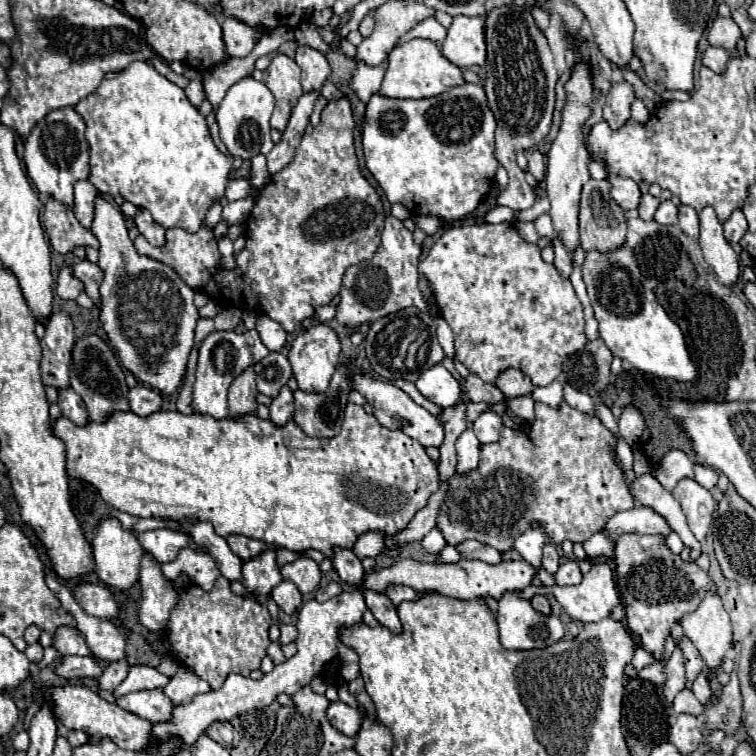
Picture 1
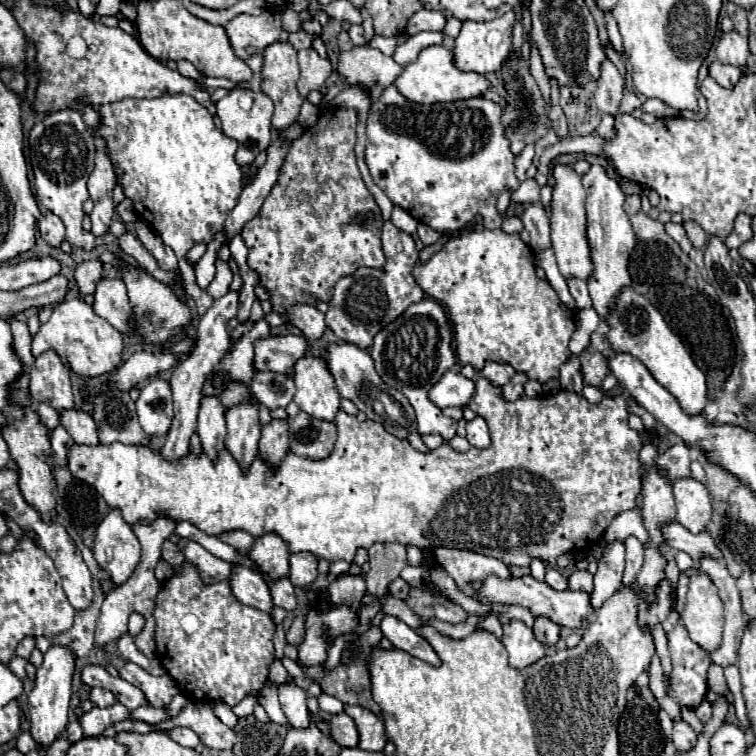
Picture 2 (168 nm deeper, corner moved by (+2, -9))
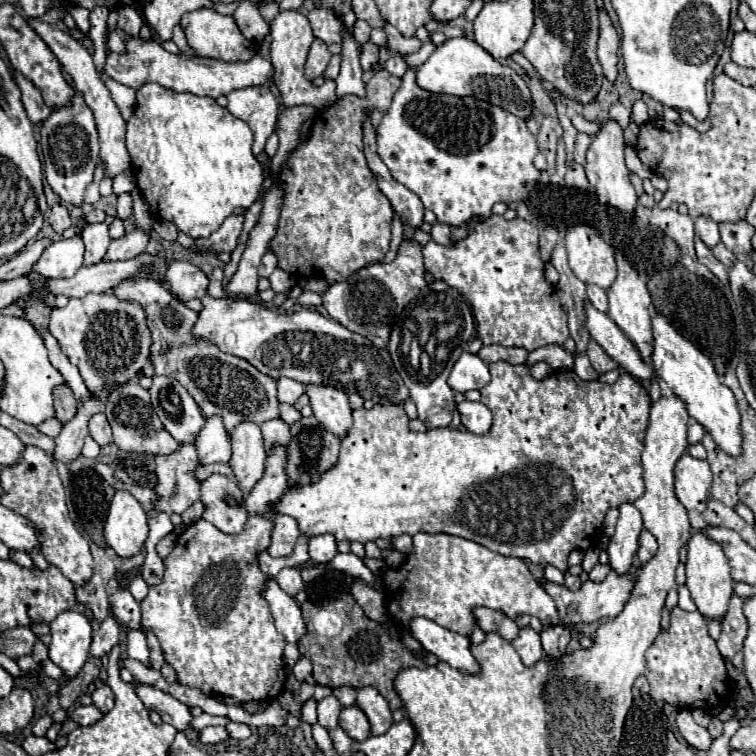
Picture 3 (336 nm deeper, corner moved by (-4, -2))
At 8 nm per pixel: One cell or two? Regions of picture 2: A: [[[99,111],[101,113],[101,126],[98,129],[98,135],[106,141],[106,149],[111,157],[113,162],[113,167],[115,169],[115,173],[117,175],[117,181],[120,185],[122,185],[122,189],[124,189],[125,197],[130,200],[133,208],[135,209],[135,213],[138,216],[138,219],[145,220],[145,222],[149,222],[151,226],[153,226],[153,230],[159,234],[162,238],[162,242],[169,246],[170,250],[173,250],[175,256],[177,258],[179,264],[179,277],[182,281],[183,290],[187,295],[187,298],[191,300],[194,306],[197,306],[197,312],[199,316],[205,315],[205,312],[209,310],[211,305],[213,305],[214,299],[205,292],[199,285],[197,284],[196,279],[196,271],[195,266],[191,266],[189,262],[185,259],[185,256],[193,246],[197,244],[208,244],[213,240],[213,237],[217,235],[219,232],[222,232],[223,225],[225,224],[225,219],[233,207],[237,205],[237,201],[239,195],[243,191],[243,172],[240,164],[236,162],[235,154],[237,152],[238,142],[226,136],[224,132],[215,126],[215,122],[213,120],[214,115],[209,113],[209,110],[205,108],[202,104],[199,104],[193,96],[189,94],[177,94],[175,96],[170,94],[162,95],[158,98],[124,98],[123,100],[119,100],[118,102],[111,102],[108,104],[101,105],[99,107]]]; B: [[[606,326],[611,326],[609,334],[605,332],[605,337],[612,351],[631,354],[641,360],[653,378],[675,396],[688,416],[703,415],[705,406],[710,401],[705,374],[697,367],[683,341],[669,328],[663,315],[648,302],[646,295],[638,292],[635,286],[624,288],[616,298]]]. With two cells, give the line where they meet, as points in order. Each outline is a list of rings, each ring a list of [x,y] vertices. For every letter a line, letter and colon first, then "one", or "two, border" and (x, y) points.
A: one
B: one

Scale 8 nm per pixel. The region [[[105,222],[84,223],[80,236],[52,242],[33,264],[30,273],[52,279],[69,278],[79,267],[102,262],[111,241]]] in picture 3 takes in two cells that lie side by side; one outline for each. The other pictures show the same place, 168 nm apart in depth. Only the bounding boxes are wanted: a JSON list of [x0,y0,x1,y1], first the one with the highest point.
[[80,222,111,265],[30,236,84,279]]

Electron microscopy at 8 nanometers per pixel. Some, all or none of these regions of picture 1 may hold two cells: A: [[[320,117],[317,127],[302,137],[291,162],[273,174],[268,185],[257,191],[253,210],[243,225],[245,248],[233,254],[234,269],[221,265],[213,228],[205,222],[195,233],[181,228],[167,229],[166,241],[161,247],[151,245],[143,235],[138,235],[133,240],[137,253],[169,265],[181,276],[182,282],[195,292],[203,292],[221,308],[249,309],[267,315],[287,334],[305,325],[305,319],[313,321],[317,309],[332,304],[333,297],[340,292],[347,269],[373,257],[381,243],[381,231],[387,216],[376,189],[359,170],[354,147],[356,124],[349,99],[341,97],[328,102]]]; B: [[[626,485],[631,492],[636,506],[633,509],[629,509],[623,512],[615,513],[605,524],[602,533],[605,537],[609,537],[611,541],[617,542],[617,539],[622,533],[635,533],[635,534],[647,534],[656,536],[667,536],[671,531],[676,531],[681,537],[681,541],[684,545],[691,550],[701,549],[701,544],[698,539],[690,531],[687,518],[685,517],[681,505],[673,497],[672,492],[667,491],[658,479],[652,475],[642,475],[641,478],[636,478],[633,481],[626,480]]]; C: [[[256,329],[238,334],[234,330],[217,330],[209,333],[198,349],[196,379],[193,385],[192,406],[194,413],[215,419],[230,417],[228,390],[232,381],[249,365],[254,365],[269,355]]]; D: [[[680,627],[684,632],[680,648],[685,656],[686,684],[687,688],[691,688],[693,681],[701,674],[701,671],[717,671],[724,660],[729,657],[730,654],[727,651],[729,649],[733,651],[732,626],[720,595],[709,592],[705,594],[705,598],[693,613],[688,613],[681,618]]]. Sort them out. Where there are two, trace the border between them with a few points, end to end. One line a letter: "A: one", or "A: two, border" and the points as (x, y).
A: one
B: two, border (637, 505), (647, 506), (658, 512), (672, 530)
C: one
D: two, border (684, 636), (695, 647), (702, 660), (704, 669)

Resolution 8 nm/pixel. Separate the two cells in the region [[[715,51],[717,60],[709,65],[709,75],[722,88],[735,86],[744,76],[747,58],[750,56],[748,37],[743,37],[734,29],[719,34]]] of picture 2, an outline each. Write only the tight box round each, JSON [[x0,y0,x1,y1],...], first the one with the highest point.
[[715,29,750,68],[708,60,745,88]]

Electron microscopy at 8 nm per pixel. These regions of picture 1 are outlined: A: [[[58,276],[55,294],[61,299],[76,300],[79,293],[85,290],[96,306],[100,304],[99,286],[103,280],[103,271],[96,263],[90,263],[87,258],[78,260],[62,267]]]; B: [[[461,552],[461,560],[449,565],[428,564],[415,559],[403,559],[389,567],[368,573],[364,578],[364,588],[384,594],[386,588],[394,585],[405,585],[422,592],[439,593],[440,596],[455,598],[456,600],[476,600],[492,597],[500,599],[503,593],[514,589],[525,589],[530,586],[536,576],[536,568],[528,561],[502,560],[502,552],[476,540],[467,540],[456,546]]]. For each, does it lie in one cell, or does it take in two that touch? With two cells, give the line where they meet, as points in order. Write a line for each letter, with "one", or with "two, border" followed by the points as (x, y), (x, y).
A: two, border (70, 266), (71, 273), (82, 283), (84, 289)
B: two, border (462, 558), (475, 558), (490, 563), (496, 563), (501, 560)

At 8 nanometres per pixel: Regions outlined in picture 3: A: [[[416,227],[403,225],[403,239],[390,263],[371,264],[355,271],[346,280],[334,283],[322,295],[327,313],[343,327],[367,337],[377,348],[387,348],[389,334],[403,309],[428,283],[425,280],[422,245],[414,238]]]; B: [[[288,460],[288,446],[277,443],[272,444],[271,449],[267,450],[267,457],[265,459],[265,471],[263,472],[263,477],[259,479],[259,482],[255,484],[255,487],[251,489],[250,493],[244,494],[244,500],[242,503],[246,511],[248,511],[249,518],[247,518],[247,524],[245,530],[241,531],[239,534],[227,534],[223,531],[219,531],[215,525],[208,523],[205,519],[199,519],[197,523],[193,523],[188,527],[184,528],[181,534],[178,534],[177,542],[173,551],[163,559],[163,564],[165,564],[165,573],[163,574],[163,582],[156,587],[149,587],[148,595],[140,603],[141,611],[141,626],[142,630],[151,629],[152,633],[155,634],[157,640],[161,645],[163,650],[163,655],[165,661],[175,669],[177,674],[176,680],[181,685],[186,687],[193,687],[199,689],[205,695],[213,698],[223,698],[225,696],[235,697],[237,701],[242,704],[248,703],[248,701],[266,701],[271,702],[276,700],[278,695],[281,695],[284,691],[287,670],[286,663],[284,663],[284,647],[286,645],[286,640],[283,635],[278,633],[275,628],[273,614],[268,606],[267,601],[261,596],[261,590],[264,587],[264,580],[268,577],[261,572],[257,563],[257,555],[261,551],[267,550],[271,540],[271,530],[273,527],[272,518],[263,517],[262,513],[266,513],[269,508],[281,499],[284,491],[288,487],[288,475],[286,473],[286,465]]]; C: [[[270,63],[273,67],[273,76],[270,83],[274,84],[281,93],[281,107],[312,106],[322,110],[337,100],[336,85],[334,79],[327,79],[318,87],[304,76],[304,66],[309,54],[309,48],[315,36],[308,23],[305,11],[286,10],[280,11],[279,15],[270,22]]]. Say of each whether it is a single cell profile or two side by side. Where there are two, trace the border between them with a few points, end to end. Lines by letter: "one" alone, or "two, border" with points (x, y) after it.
A: one
B: one
C: one

